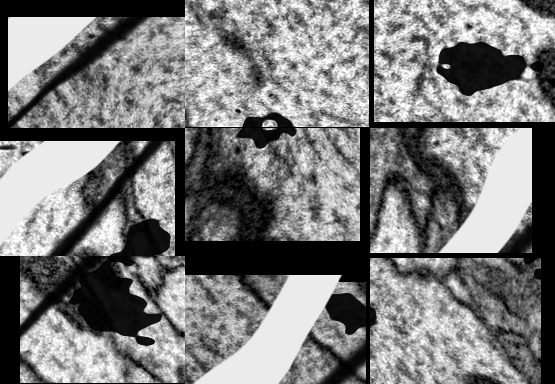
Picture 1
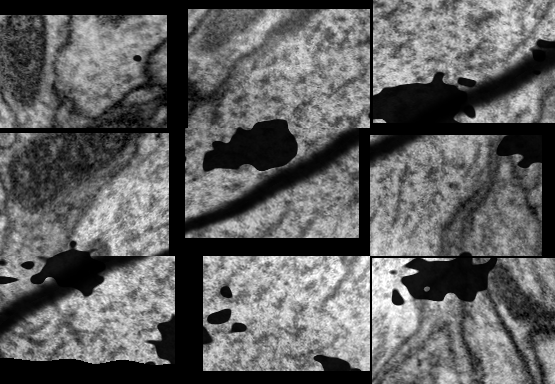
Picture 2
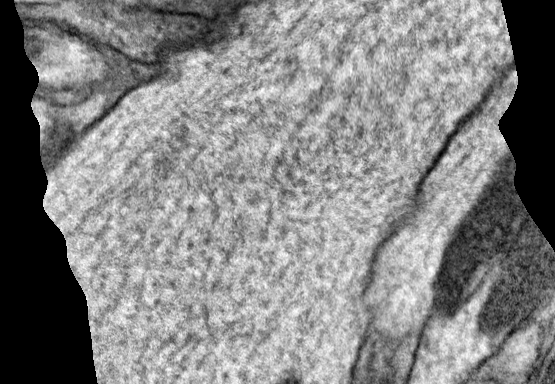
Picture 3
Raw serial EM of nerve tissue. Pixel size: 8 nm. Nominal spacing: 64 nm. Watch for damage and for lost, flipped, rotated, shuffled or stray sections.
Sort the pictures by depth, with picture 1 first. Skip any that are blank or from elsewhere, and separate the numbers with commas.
1, 3, 2

